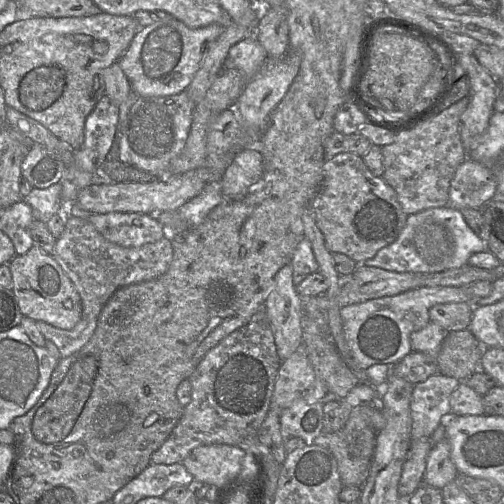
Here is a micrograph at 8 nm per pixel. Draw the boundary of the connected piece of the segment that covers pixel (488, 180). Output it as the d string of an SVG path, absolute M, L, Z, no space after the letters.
M467 157L456 169L449 189L449 205L458 210L481 209L497 188L497 166L484 165Z

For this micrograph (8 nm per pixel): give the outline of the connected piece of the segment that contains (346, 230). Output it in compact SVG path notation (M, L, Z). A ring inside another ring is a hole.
M350 152L327 158L322 184L310 206L327 249L333 254L345 254L357 264L373 258L380 249L393 243L408 217L394 189L382 177L375 176L361 156Z

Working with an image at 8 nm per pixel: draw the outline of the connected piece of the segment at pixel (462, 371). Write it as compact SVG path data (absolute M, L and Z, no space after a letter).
M467 328L447 332L437 356L439 372L465 380L480 369L482 343Z

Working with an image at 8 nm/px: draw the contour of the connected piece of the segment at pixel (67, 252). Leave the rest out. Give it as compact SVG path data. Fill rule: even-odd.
M68 213L64 231L56 241L52 256L80 295L82 317L71 330L63 330L43 321L36 321L36 324L45 339L53 342L65 358L79 351L90 340L103 307L118 289L154 280L168 270L173 258L172 237L164 236L154 243L126 248L105 239L87 217Z

